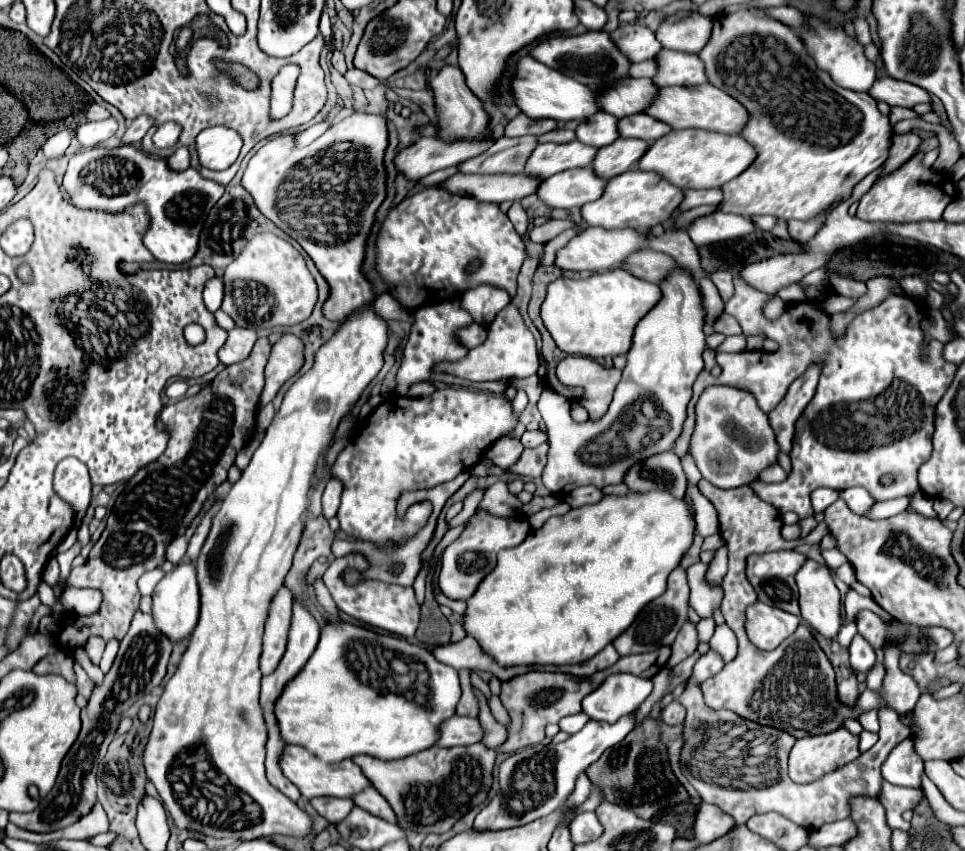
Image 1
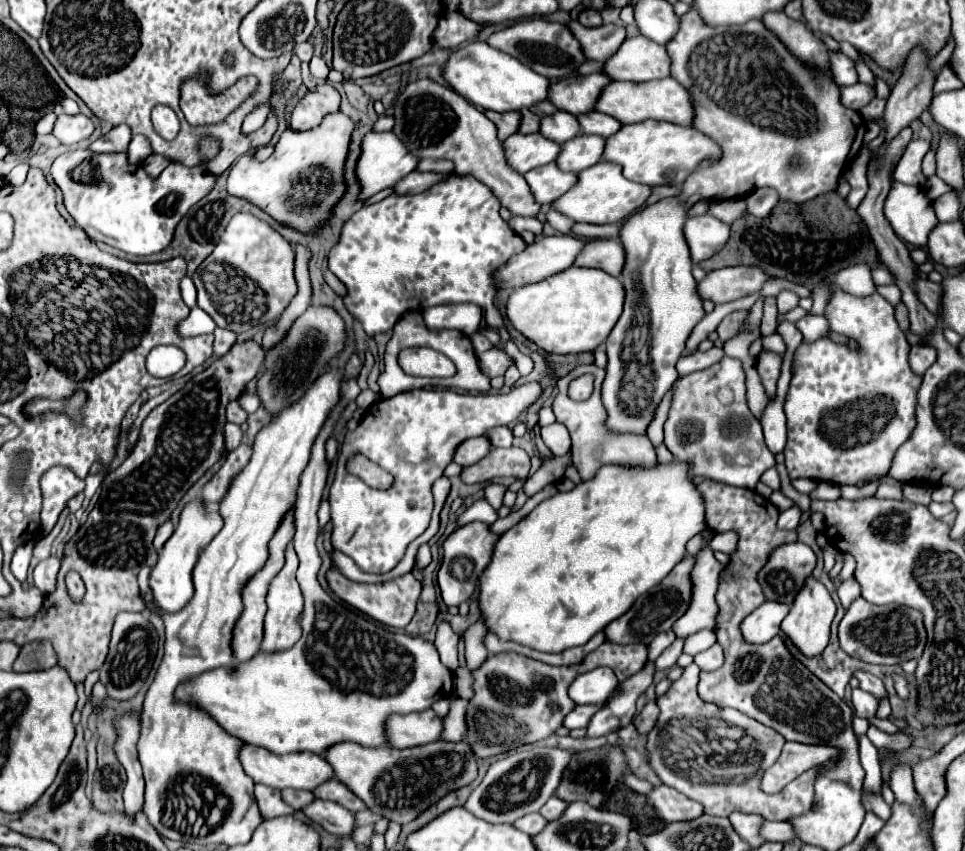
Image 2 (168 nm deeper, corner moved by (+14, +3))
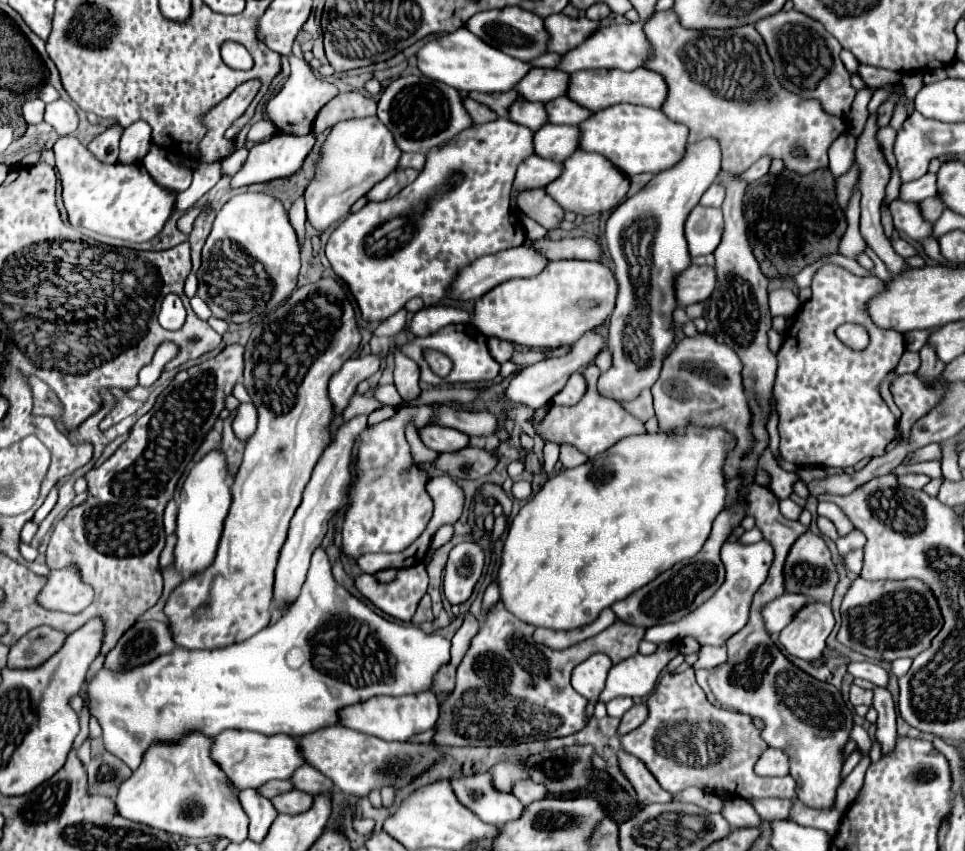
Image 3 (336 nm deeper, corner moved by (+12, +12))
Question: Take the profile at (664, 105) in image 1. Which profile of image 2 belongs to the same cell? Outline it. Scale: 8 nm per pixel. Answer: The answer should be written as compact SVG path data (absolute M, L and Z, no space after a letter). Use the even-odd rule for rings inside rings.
M654 79L648 83L626 83L626 81L612 81L600 95L596 111L616 117L624 123L640 123L646 119L656 121L670 121L676 125L692 125L692 117L696 117L696 107L692 107L692 97L688 91L674 79Z

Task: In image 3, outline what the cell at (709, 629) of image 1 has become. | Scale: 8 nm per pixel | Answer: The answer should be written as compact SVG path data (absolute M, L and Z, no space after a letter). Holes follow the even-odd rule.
M660 644L658 650L650 656L636 654L618 662L608 674L608 682L604 692L600 694L600 700L610 702L616 696L648 696L654 690L660 672L676 654L678 646Z

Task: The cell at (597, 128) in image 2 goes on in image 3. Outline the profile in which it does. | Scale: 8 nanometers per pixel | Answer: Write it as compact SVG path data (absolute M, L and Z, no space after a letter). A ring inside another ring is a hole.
M558 96L558 100L550 100L550 104L544 104L548 112L548 122L550 124L570 124L578 126L582 120L586 120L592 112L574 104L566 96Z

